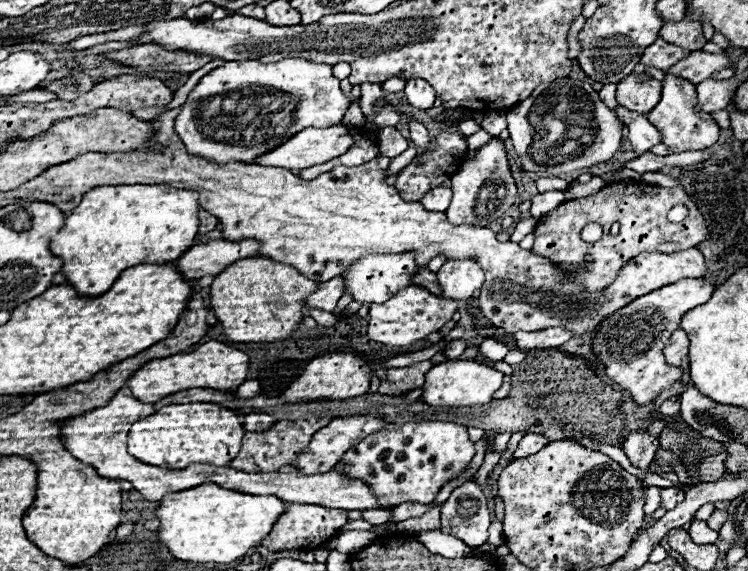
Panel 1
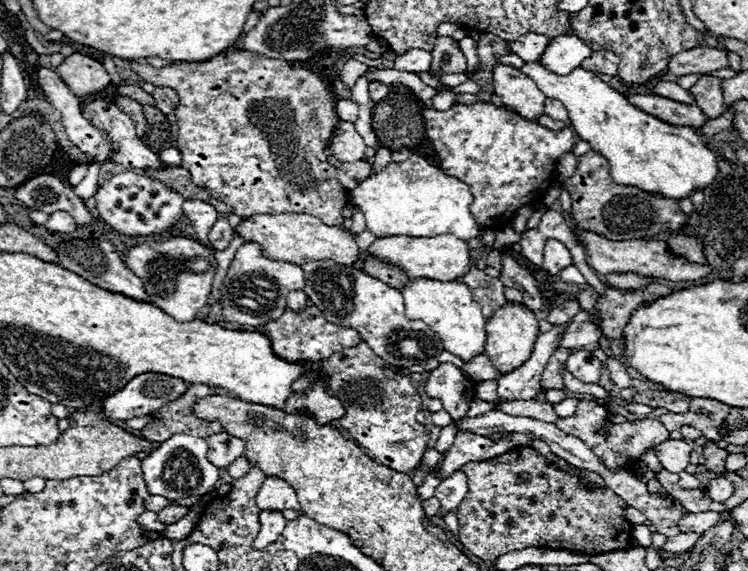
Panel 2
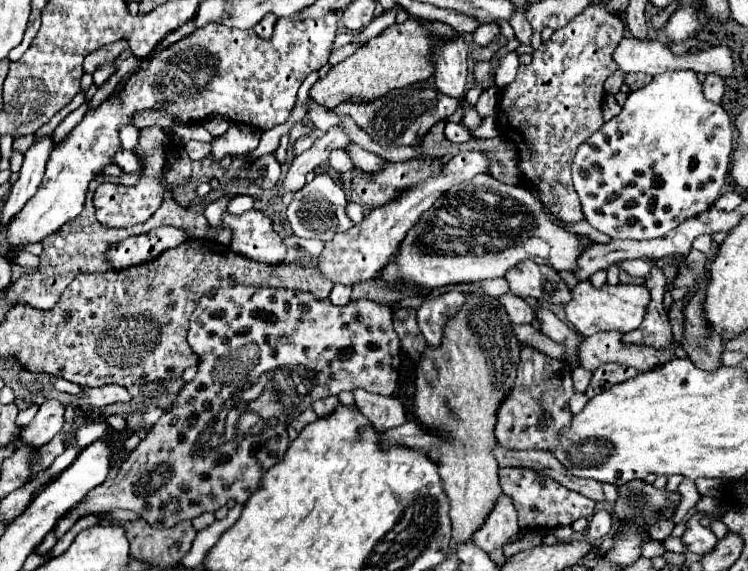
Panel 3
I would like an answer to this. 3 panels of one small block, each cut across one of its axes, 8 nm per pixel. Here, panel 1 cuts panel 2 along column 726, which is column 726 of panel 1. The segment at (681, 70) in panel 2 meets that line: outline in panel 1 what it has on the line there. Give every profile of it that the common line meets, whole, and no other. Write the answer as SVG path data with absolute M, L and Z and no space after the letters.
M692 52L684 60L676 62L674 66L668 68L668 74L680 76L690 80L692 84L700 84L708 80L714 72L726 68L732 64L730 56L720 56L720 54L708 54L708 52Z

